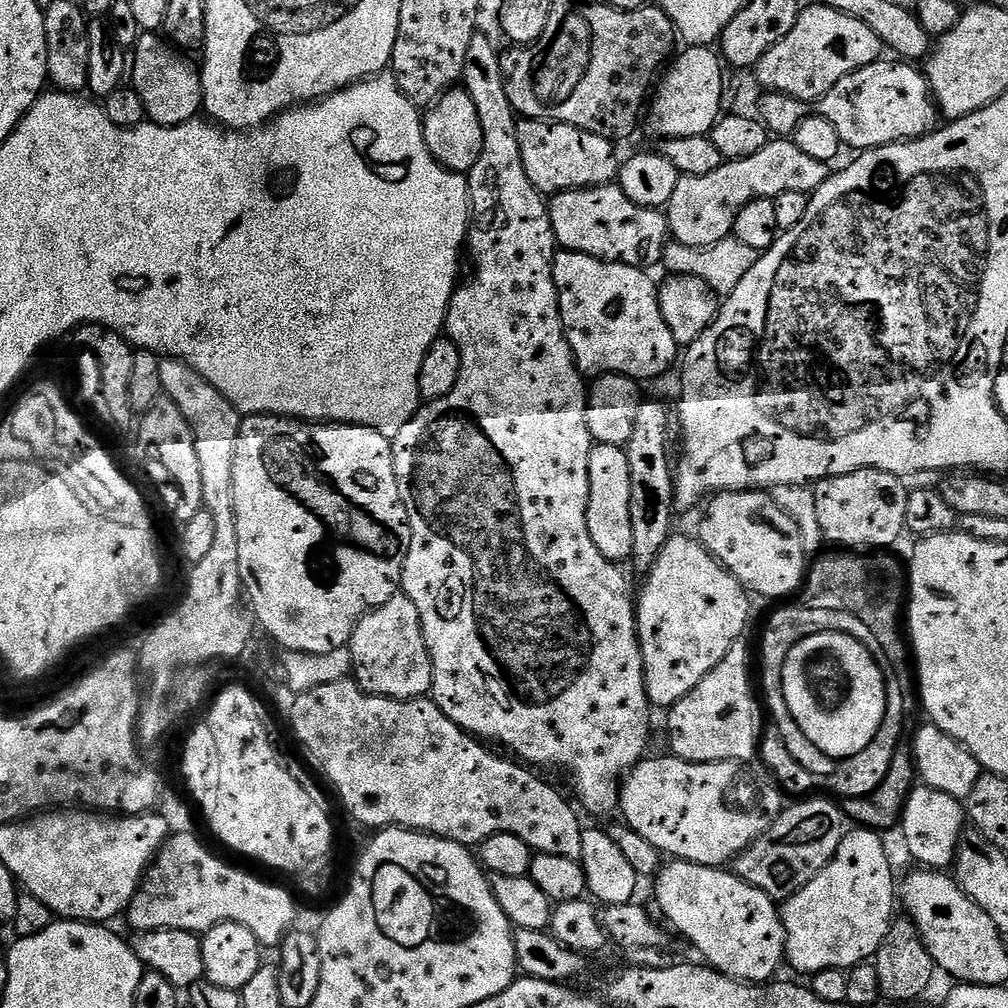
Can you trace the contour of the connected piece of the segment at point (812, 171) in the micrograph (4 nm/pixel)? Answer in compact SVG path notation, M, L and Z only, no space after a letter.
M788 138L769 139L758 154L750 158L726 160L718 170L701 176L681 175L674 198L666 205L668 231L682 246L709 248L732 236L738 214L750 202L772 200L784 192L817 192L827 182L829 165L810 158Z

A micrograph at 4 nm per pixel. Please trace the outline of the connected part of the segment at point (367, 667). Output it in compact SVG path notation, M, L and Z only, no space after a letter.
M403 594L392 596L390 602L361 616L347 647L352 655L352 676L363 692L369 692L371 696L385 696L391 700L419 700L431 693L432 659L422 634L418 606L414 606L414 602L410 602L408 596Z

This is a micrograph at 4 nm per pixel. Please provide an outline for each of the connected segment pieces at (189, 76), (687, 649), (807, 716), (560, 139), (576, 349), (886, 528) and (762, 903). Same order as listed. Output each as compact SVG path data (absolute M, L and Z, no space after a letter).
M146 32L140 36L130 56L130 87L142 98L145 117L151 123L162 126L178 126L187 120L195 120L201 115L204 106L200 68L187 60L163 35Z
M680 534L672 535L666 542L666 546L662 546L662 554L658 554L654 566L646 573L643 580L644 585L638 588L638 599L635 601L635 605L636 635L640 637L640 653L644 663L644 685L648 695L648 703L657 709L667 710L682 698L686 698L686 694L690 694L690 690L694 690L694 686L698 686L698 682L702 682L702 678L706 678L706 674L710 674L710 670L714 670L714 666L718 666L718 662L722 662L722 658L726 658L730 646L734 646L734 642L745 635L744 627L748 624L748 599L750 596L745 588L705 550L699 539L692 537L691 540L690 537L680 536Z
M834 632L814 634L810 638L802 638L802 642L793 646L790 654L786 656L785 669L778 673L780 688L784 691L784 704L788 707L789 714L792 715L791 723L802 726L802 734L806 734L806 738L810 738L810 742L814 742L814 746L818 746L818 750L822 750L827 756L833 756L837 762L859 752L867 752L874 734L878 734L878 730L882 726L882 718L886 714L886 682L884 678L884 672L878 666L878 662L869 654L866 646L862 646L862 642L856 641L845 633Z
M527 118L517 119L516 129L526 178L530 178L530 182L541 194L555 194L575 188L596 188L599 184L610 184L617 179L617 145L605 136L590 134L569 124Z
M557 251L554 258L554 286L560 292L560 321L568 339L576 367L595 378L601 374L631 376L637 382L660 376L672 363L677 363L678 343L659 308L657 281L652 281L643 268L609 264L597 256L581 252Z
M859 468L857 472L851 472L850 474L842 474L841 476L831 476L829 480L821 480L815 485L814 491L816 493L816 501L818 502L818 523L822 526L822 534L825 541L832 546L843 546L848 550L888 550L892 543L899 538L900 535L905 535L906 529L904 523L906 522L906 498L910 491L909 485L901 477L890 474L889 472L883 472L877 468Z
M672 860L661 867L654 883L656 902L661 912L659 915L665 921L668 919L704 955L702 960L707 967L716 969L722 976L744 980L747 984L771 981L780 964L782 968L786 960L786 934L784 923L780 920L781 909L777 901L769 898L762 890L747 884L735 871L691 864L685 860Z

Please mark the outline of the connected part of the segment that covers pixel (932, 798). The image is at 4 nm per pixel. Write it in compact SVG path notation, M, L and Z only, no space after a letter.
M913 787L904 807L902 829L910 846L912 859L917 865L928 870L951 869L956 863L956 848L960 844L960 837L966 831L965 805L950 794L942 794L942 790Z

